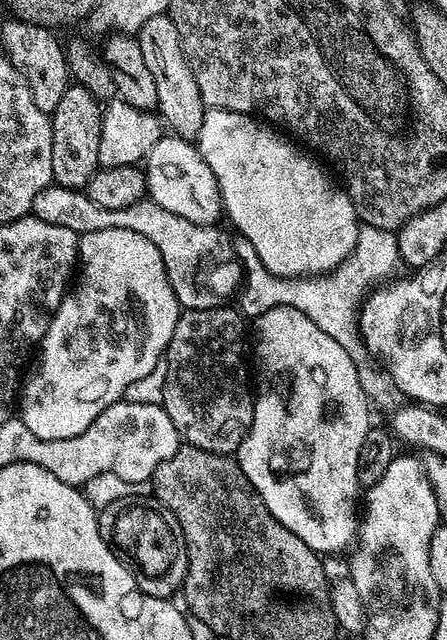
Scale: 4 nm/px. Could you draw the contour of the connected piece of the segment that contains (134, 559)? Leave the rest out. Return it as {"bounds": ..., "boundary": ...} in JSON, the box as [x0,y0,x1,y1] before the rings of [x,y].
{"bounds":[98,496,188,600],"boundary":[[[120,496],[104,509],[101,507],[98,512],[100,533],[102,542],[106,542],[118,562],[130,570],[141,590],[154,598],[167,600],[184,587],[188,573],[186,542],[178,518],[174,518],[159,500],[148,496]]]}

